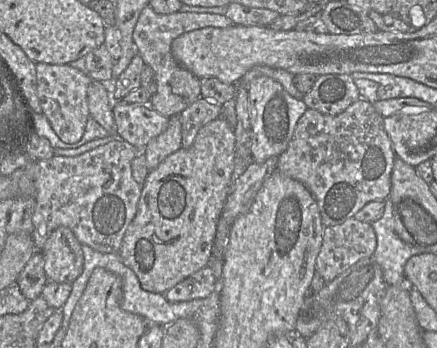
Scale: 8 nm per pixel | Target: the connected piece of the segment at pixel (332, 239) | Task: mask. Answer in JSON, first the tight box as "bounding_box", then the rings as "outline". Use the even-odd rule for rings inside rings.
{"bounding_box":[315,217,376,283],"outline":[[[351,217],[342,224],[324,227],[315,272],[329,283],[362,259],[372,258],[376,236],[372,224]]]}

